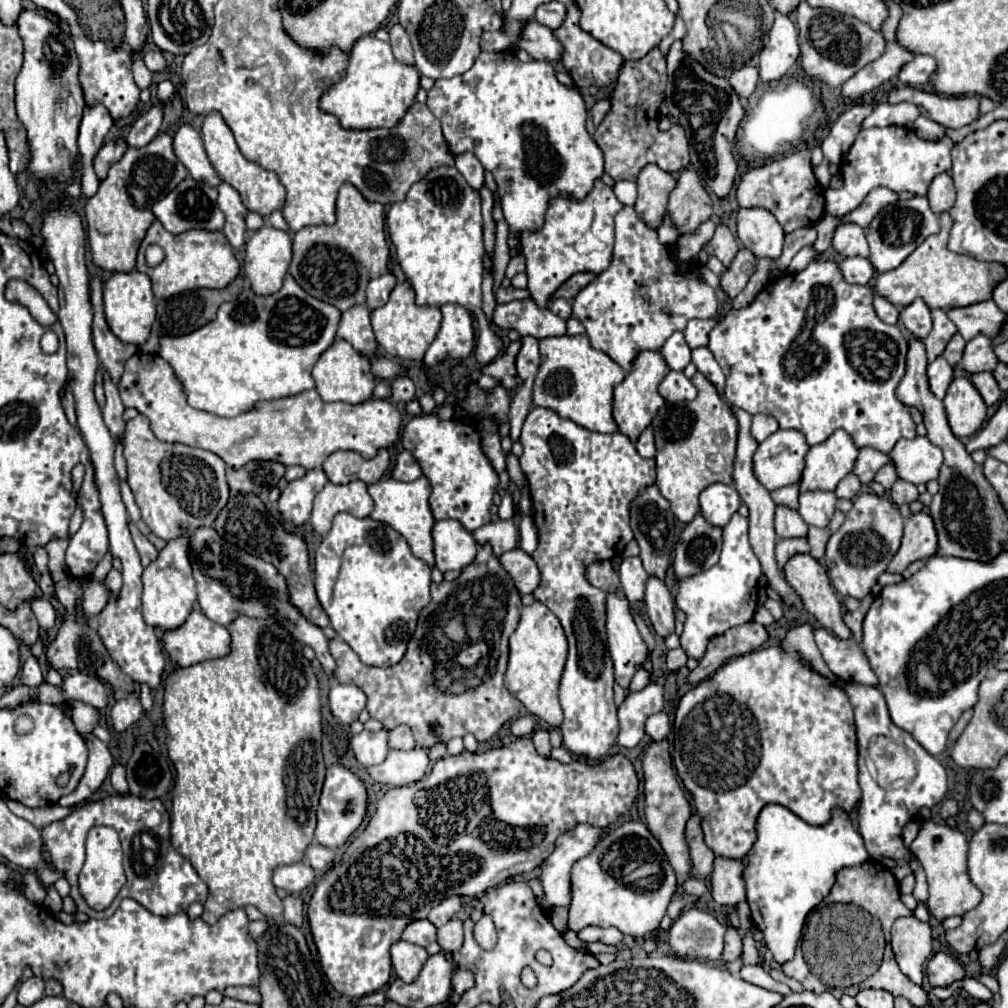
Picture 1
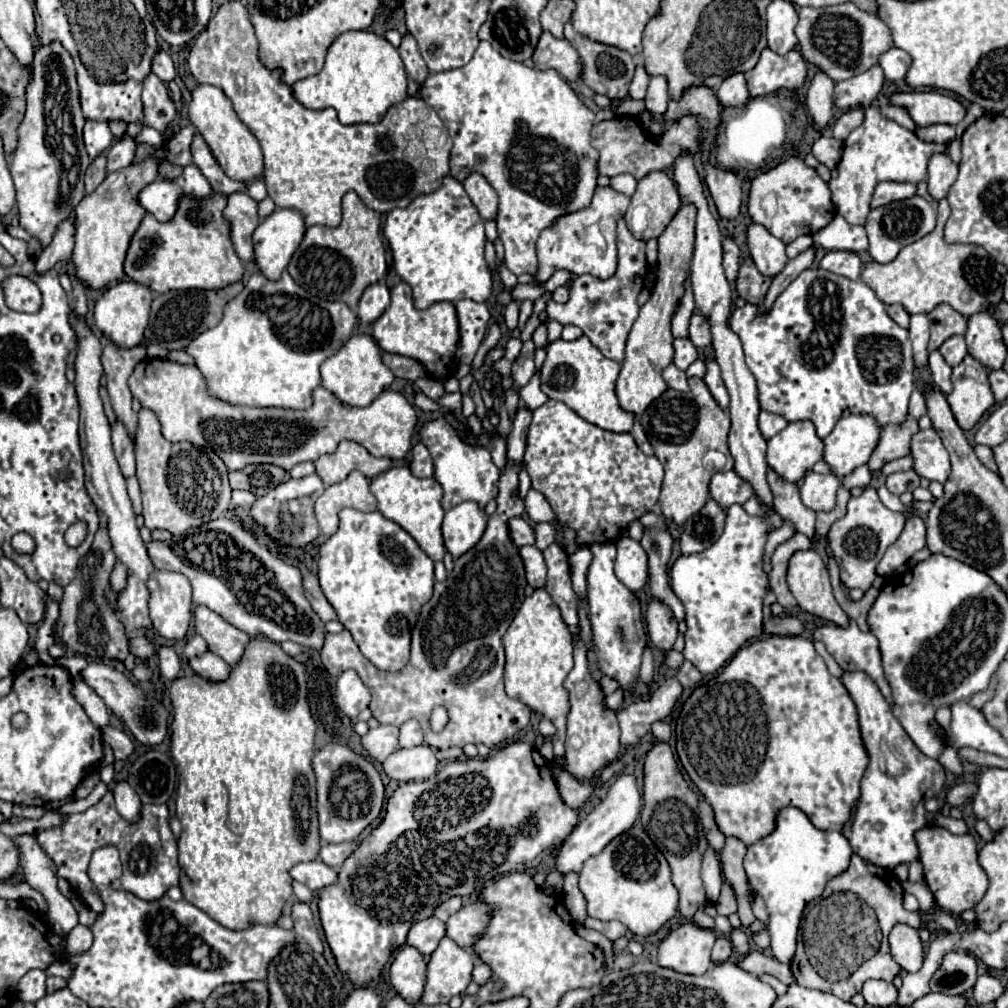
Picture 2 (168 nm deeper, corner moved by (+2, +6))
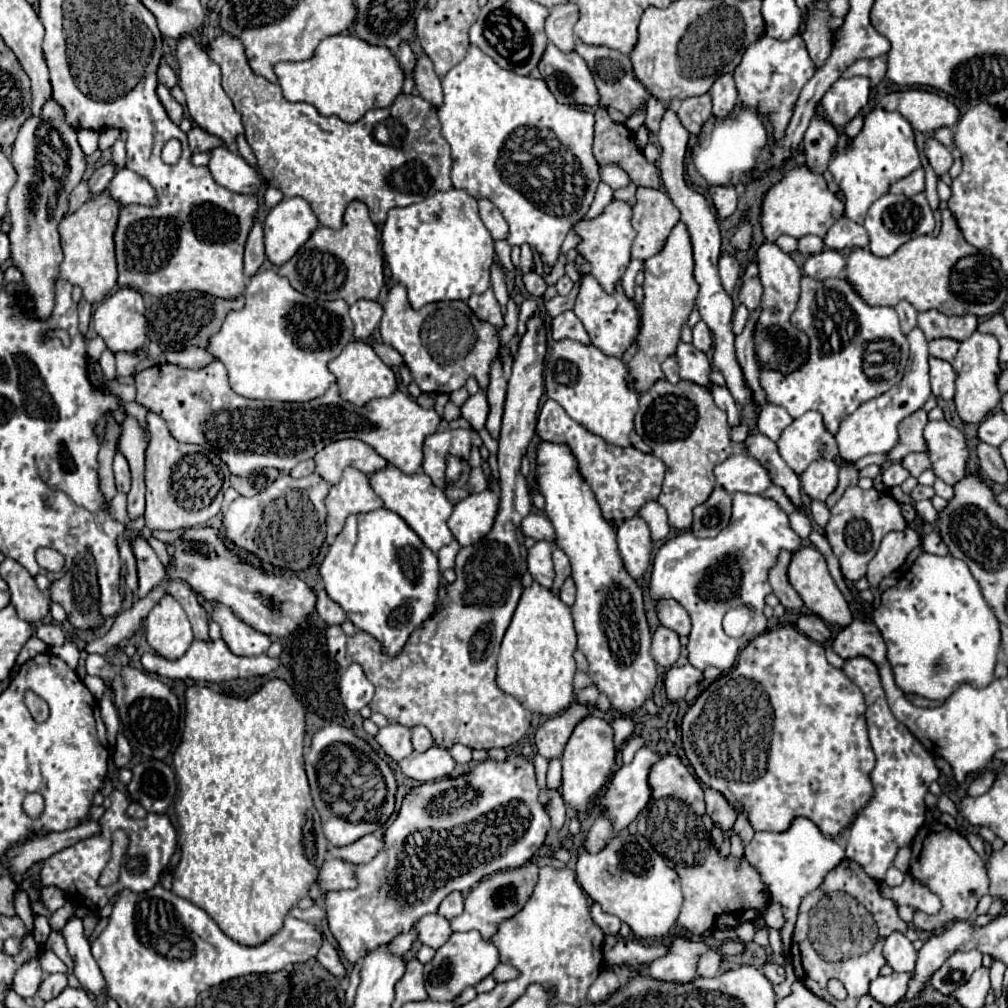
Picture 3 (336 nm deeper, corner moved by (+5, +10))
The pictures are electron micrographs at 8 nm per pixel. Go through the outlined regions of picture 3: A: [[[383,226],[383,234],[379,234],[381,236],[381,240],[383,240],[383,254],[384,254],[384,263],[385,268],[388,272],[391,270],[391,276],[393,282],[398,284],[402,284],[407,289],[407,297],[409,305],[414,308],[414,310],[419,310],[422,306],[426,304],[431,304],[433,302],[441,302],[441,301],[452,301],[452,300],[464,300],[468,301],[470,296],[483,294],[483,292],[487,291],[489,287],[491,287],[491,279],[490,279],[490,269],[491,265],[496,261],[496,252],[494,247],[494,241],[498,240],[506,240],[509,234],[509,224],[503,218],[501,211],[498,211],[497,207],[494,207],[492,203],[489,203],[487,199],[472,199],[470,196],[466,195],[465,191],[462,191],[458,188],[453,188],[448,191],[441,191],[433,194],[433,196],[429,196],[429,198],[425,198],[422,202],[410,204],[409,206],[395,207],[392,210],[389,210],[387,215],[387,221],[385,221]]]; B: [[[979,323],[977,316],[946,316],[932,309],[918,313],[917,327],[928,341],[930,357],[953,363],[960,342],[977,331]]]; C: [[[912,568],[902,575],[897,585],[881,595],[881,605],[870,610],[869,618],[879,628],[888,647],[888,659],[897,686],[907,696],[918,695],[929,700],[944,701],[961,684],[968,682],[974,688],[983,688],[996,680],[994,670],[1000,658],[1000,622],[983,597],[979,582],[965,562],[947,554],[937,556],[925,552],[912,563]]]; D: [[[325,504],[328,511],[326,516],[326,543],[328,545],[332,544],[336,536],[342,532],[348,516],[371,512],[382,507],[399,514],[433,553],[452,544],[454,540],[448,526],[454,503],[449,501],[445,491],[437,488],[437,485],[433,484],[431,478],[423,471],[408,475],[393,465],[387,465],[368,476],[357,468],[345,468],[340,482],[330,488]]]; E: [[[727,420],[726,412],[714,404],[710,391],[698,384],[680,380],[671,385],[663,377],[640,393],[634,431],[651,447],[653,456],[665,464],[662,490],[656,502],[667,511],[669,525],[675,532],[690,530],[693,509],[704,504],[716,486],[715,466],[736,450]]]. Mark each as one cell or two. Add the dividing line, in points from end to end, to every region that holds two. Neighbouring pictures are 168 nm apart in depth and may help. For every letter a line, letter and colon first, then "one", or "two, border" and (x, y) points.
A: two, border (478, 200), (480, 220), (494, 240)
B: two, border (928, 341), (938, 337), (949, 337), (959, 343)
C: one
D: two, border (369, 476), (370, 487), (382, 500), (384, 506)
E: one

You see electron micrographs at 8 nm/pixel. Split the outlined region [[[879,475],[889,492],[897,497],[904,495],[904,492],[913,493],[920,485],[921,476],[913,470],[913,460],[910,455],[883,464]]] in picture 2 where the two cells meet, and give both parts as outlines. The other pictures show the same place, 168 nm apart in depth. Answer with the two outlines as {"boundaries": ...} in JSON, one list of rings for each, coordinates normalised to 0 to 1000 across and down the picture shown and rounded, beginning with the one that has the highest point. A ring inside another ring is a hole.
{"boundaries":[[[[900,451],[880,458],[880,460],[876,460],[876,464],[874,465],[872,471],[873,474],[877,475],[887,468],[901,467],[904,465],[906,465],[906,456],[903,451]]],[[[904,465],[901,467],[887,468],[876,475],[876,480],[879,481],[882,488],[885,488],[890,493],[897,491],[897,488],[903,487],[906,489],[913,481],[914,472]]]]}

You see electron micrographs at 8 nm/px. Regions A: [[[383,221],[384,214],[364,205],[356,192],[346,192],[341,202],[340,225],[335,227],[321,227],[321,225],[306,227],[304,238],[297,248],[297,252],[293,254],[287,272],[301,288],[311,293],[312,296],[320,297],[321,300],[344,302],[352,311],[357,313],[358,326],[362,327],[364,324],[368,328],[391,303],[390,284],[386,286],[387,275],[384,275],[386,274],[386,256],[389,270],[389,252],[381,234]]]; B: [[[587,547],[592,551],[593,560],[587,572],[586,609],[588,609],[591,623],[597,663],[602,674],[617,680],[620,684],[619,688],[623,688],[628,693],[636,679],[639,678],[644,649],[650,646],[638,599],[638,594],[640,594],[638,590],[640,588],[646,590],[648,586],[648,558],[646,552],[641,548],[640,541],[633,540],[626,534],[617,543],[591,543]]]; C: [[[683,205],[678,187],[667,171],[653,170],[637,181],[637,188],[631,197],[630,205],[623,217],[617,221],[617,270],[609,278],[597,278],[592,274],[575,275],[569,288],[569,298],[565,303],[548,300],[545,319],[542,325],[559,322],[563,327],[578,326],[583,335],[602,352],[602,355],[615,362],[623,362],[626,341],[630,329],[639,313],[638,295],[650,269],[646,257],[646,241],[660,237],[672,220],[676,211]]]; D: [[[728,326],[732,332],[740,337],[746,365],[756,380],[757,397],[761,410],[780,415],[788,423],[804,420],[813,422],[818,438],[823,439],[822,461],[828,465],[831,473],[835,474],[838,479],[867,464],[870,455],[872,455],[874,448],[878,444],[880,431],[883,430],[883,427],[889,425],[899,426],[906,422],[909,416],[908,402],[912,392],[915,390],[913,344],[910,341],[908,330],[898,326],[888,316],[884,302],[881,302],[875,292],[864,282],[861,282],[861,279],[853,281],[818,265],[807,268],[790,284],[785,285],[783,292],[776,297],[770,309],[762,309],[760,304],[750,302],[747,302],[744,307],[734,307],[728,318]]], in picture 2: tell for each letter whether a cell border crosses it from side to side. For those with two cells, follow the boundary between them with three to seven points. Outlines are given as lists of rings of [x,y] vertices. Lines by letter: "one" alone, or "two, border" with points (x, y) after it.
A: two, border (385, 279), (377, 279), (363, 290), (358, 300), (357, 312)
B: two, border (615, 543), (614, 573), (631, 591), (637, 594)
C: two, border (623, 217), (626, 226), (637, 237), (645, 241)
D: two, border (882, 427), (870, 415), (849, 413), (845, 414), (823, 439)

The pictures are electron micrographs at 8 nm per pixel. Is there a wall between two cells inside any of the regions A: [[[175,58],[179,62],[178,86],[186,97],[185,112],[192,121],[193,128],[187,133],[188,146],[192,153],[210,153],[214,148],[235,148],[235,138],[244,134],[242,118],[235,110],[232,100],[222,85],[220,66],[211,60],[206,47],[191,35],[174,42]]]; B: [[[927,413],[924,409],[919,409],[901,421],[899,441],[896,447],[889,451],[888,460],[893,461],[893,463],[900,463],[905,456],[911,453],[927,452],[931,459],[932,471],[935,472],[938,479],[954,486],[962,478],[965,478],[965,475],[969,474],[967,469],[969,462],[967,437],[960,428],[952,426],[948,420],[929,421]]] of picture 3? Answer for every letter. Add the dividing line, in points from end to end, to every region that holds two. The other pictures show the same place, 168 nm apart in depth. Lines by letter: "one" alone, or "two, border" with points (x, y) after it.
A: two, border (194, 125), (198, 125), (216, 135), (225, 146)
B: two, border (929, 421), (922, 431), (927, 451)

